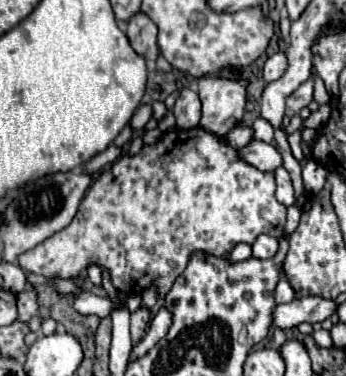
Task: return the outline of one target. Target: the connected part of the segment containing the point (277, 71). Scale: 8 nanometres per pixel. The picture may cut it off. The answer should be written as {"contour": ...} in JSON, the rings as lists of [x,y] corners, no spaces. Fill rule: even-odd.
{"contour":[[[277,52],[273,54],[265,66],[263,66],[263,78],[265,82],[273,82],[273,80],[279,80],[287,70],[287,56],[283,52]]]}

